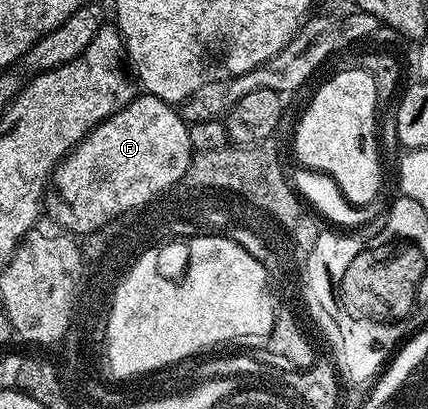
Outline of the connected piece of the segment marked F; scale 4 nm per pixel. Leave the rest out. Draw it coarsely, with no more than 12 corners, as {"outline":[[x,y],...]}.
{"outline":[[141,94],[61,161],[79,232],[182,183],[189,124]]}

